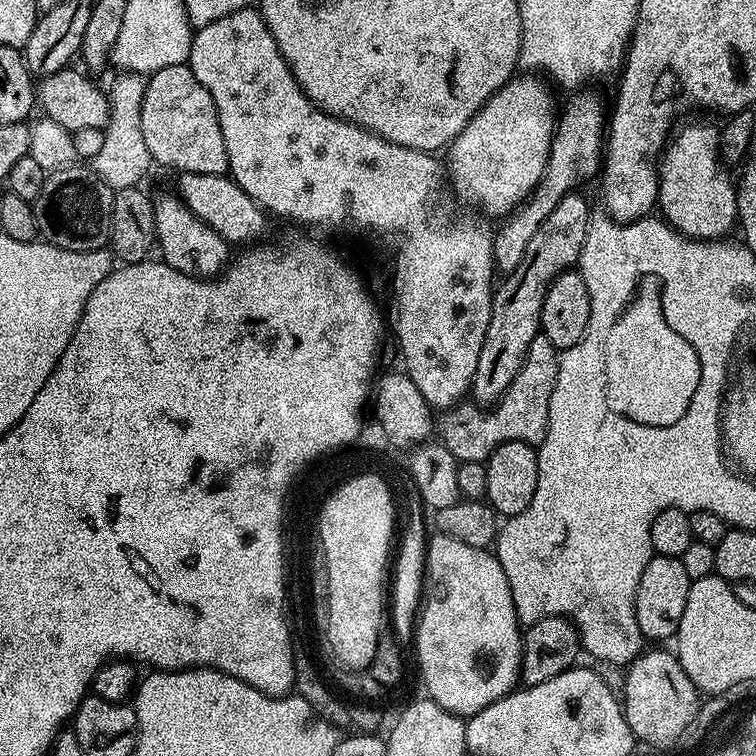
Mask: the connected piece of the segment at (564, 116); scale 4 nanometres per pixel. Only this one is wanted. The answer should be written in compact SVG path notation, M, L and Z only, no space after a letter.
M580 90L568 100L564 112L559 113L556 131L552 138L548 165L528 199L523 200L512 212L503 217L501 228L495 229L492 237L492 263L495 271L507 274L522 262L522 254L526 254L526 246L530 246L530 238L534 238L538 226L546 222L546 217L562 198L579 189L592 175L595 177L602 166L602 157L606 152L606 108L600 105L598 97L592 90Z

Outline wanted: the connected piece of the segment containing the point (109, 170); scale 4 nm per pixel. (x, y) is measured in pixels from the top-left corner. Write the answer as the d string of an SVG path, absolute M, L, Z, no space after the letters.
M122 72L114 82L111 93L112 106L108 127L104 130L104 140L98 154L90 161L96 176L102 178L113 191L137 187L152 166L153 158L146 145L141 128L141 104L145 92L145 79L136 73Z

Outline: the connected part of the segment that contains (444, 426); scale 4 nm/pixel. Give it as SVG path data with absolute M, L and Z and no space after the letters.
M543 334L536 336L524 359L522 370L518 370L512 385L491 410L485 410L475 402L461 402L456 407L447 409L441 415L444 416L441 420L439 417L439 443L444 444L456 460L465 464L487 461L494 450L506 442L526 442L539 446L548 433L550 394L554 394L559 365L558 349L552 345L550 338Z

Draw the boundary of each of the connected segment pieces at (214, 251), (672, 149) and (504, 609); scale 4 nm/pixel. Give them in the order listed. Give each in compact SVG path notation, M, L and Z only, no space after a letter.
M175 195L164 196L155 201L156 206L156 244L161 252L163 263L174 270L190 276L215 278L228 267L230 263L230 245L216 231L184 205L183 200Z
M688 124L685 128L677 127L674 135L669 139L663 153L662 159L658 164L658 171L660 173L660 195L658 197L658 212L661 217L666 221L669 228L675 228L681 236L689 240L722 240L729 235L728 232L731 228L735 229L738 224L738 213L736 211L736 194L738 191L737 185L732 184L732 180L728 177L728 172L725 161L720 154L720 128L712 124Z
M433 535L427 541L426 561L426 599L422 604L422 611L415 625L414 645L416 644L416 660L420 663L420 672L424 675L424 684L428 687L427 695L438 706L442 706L447 712L453 712L455 716L467 718L478 714L486 706L493 704L498 698L508 695L517 687L520 680L520 663L522 662L522 625L516 618L514 610L514 598L510 594L510 582L506 582L506 570L498 562L495 551L487 548L475 548L466 546L466 542L458 542L458 538L449 536Z

